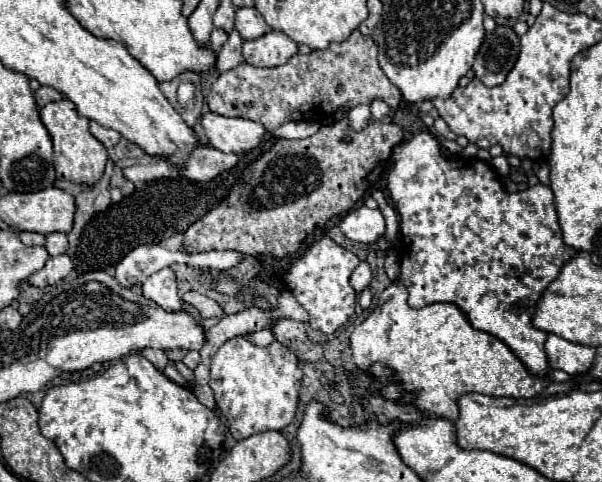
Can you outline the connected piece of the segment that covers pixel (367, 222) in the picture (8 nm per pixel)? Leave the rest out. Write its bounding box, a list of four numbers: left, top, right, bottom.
[338,206,386,244]

